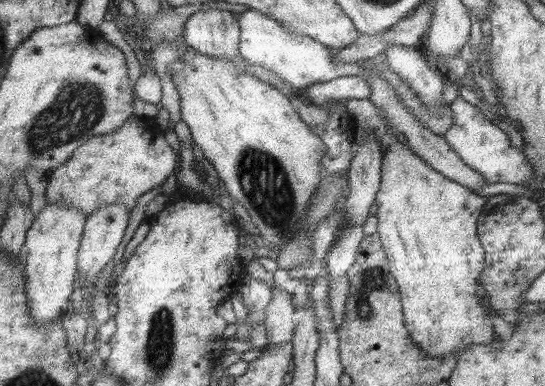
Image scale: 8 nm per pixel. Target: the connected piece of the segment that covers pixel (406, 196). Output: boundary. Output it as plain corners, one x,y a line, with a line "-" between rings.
402,139
392,142
383,151
380,186
375,200
375,233
388,256
390,275
396,280
401,294
404,322
410,339
430,357
457,355
472,344
490,343
494,339
493,324
484,318
484,308
474,298
476,278
480,278
484,269
485,255
481,242
476,238
476,220
481,216
480,208
488,197
474,196
470,189
462,188
461,183
435,171
412,153

